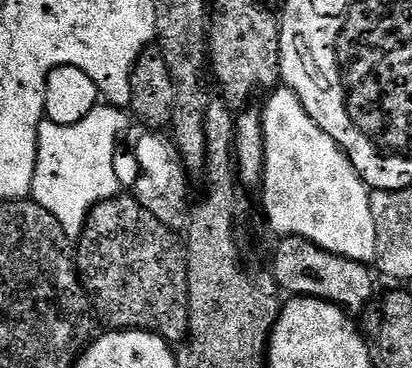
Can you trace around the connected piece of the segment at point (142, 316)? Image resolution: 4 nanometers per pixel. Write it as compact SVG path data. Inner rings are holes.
M119 194L110 197L109 200L94 204L74 248L76 271L80 273L80 282L88 294L91 307L94 309L95 315L96 312L100 315L100 320L105 324L103 326L105 329L122 332L155 332L157 336L167 340L169 345L179 346L188 339L188 254L185 245L182 243L181 237L179 240L173 229L168 228L162 222L158 222L158 218L154 218L154 214L150 214L150 210L146 210L146 206L142 206L135 195L127 195Z

